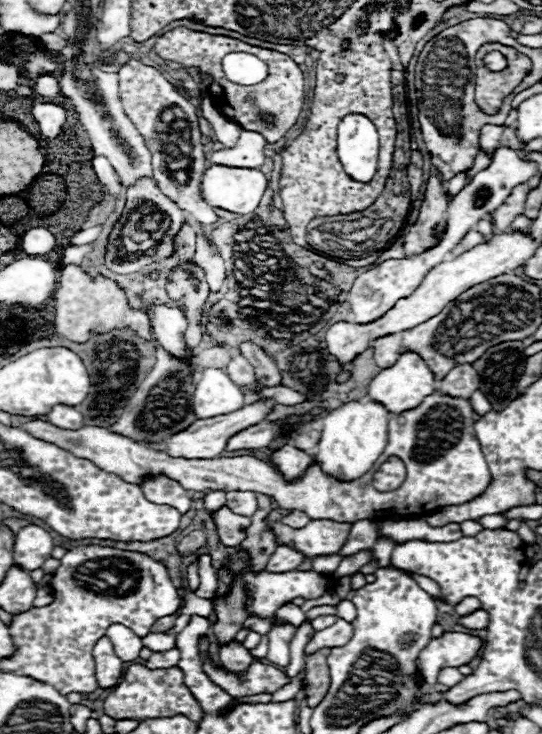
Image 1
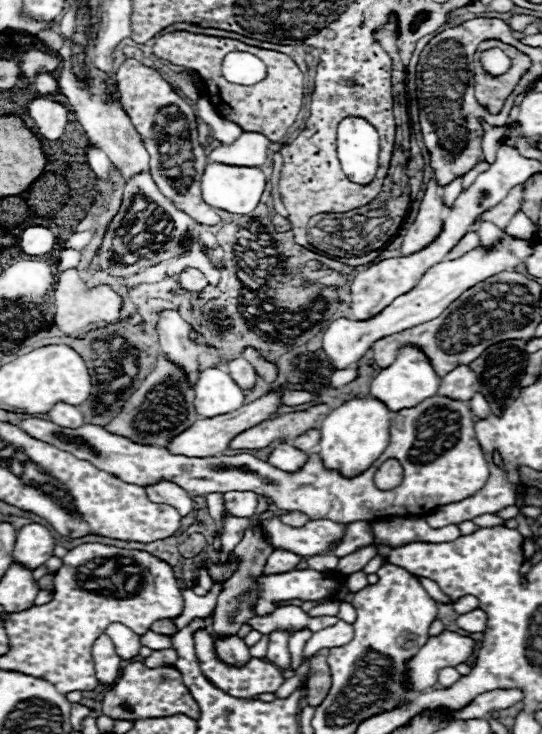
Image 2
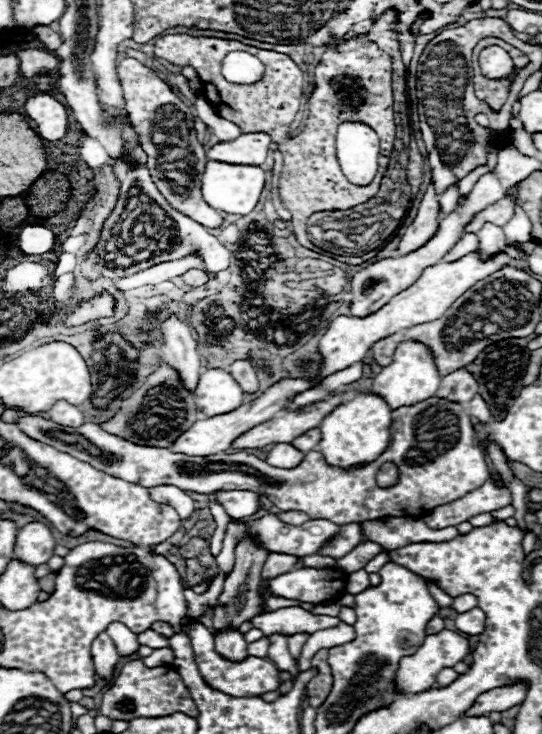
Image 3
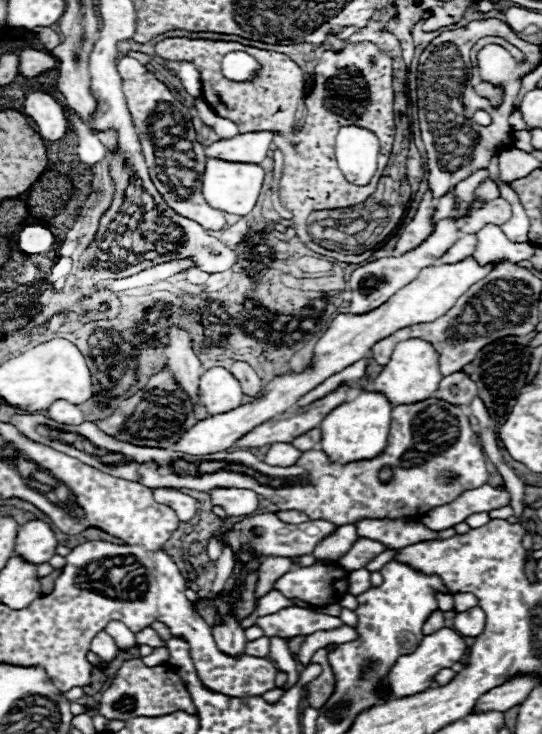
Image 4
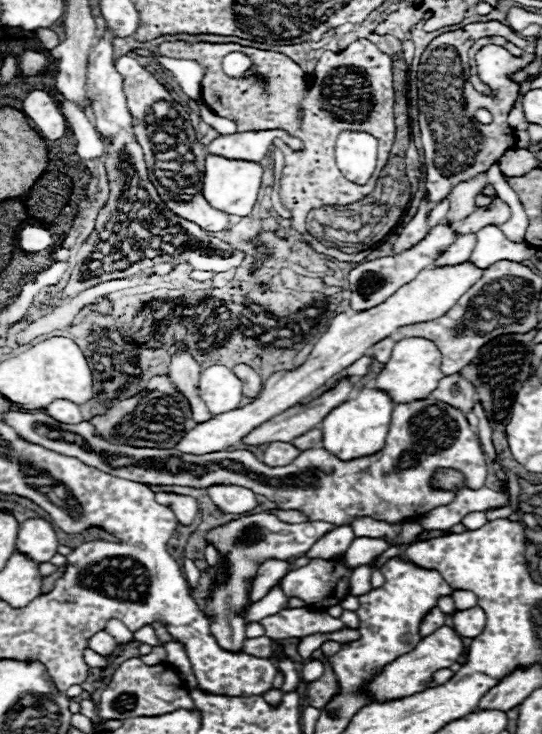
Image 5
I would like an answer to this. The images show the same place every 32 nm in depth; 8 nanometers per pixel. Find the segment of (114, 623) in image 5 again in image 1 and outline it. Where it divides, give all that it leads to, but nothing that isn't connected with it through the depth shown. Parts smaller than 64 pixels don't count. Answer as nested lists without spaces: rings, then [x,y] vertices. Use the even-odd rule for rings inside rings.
[[[112,624],[112,626],[108,626],[106,636],[110,638],[114,652],[122,662],[132,662],[138,658],[140,650],[142,650],[142,640],[130,628],[126,628],[122,624]]]

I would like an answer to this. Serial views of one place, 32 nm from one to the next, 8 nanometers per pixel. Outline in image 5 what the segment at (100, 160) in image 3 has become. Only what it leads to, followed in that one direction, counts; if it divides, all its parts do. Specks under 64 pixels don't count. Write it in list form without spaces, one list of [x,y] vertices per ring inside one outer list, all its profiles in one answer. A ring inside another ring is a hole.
[[[58,92],[56,102],[64,114],[64,118],[68,120],[68,126],[72,128],[76,140],[78,140],[78,154],[82,160],[86,158],[98,158],[102,156],[104,144],[100,142],[100,136],[94,128],[94,122],[90,118],[86,118],[86,114],[80,110],[78,104],[70,102],[64,98],[64,94]]]

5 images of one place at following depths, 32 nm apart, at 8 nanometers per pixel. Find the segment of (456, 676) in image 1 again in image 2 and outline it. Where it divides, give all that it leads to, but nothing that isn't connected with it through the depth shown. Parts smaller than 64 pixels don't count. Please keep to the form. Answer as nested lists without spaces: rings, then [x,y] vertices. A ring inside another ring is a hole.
[[[444,668],[444,670],[438,674],[438,684],[442,684],[444,688],[448,688],[448,686],[452,686],[454,680],[458,680],[458,678],[460,678],[460,674],[456,672],[456,668]]]

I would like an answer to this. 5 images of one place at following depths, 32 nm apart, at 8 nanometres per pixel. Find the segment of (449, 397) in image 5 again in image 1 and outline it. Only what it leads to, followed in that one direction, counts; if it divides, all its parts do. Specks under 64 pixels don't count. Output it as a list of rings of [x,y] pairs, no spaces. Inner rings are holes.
[[[470,364],[456,366],[438,382],[438,390],[442,394],[450,394],[452,398],[470,398],[478,390],[478,376]]]

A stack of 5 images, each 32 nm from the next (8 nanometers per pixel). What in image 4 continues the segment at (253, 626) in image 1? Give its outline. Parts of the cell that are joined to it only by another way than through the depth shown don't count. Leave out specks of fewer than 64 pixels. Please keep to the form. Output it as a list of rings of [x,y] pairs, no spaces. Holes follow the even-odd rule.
[[[282,608],[276,614],[268,614],[256,620],[256,624],[264,630],[264,636],[272,638],[292,638],[292,636],[308,636],[318,630],[336,630],[342,626],[340,618],[318,614],[308,608]]]

